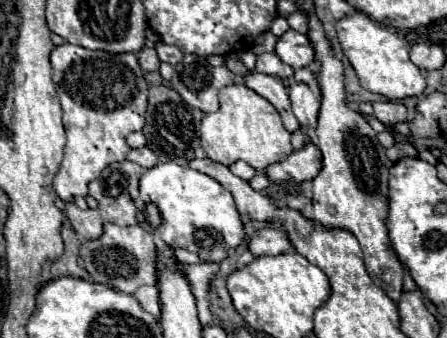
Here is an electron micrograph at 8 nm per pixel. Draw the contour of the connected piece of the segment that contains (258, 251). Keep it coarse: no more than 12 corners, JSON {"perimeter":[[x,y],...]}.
{"perimeter":[[263,228],[249,238],[249,252],[277,256],[291,250],[281,228]]}

